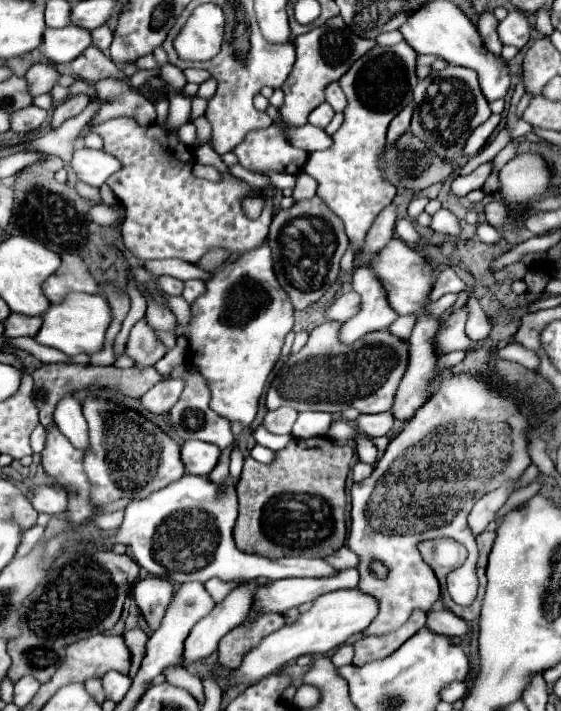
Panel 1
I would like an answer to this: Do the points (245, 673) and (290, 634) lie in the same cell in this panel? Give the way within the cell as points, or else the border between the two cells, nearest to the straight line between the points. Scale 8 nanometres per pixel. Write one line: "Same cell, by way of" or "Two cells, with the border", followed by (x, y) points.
Same cell, by way of (272, 661)

